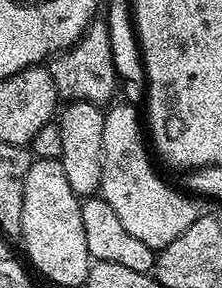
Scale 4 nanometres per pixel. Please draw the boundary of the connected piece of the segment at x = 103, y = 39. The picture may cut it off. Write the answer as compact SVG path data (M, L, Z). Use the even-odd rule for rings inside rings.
M91 22L84 34L68 50L57 52L49 60L48 70L63 100L76 103L88 101L99 105L109 104L115 98L113 95L116 95L120 84L116 65L112 61L112 41L105 22Z

